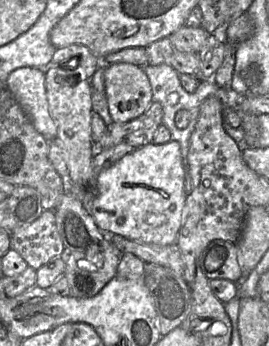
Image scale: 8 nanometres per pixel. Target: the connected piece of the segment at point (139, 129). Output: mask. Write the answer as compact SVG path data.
M152 101L148 109L138 118L126 123L112 122L98 144L93 144L92 158L99 152L119 144L128 144L135 149L152 143L154 135L162 125L163 108L160 103Z

